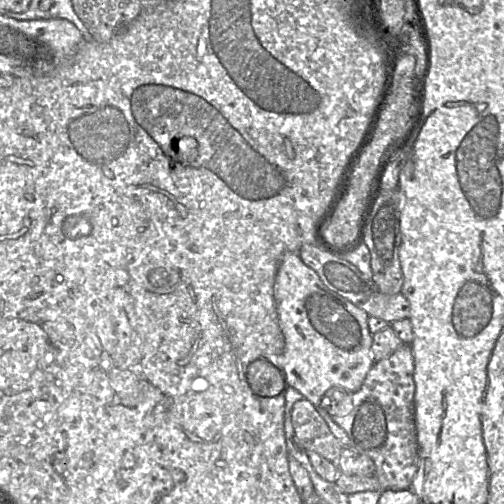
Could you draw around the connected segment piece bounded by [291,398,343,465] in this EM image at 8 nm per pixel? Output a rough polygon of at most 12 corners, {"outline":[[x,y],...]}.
{"outline":[[306,398],[291,411],[293,437],[337,465],[343,446]]}

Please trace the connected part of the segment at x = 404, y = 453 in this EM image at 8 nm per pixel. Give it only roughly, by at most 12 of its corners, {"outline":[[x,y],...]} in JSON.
{"outline":[[411,345],[323,410],[381,491],[418,471]]}

